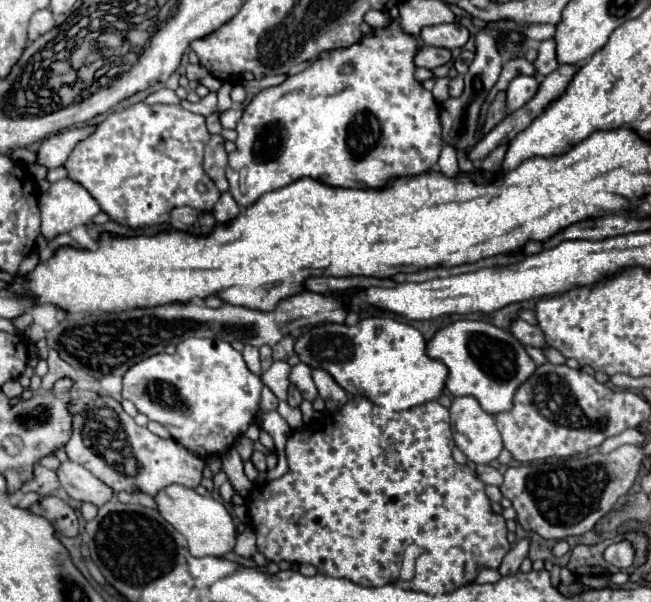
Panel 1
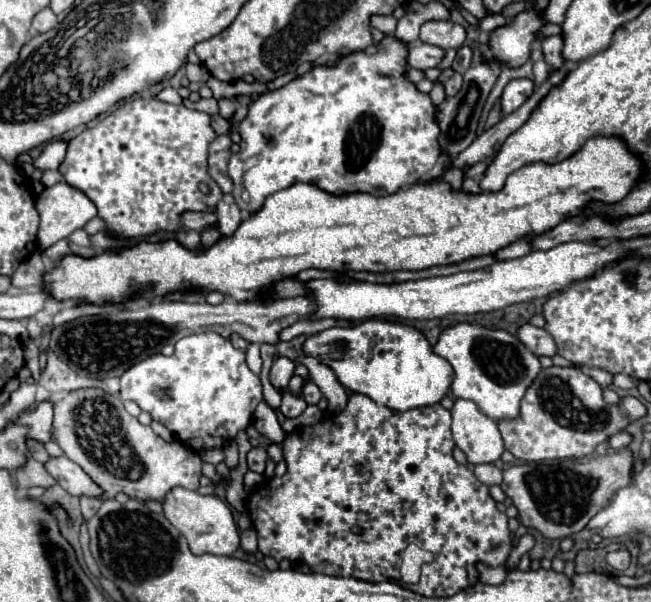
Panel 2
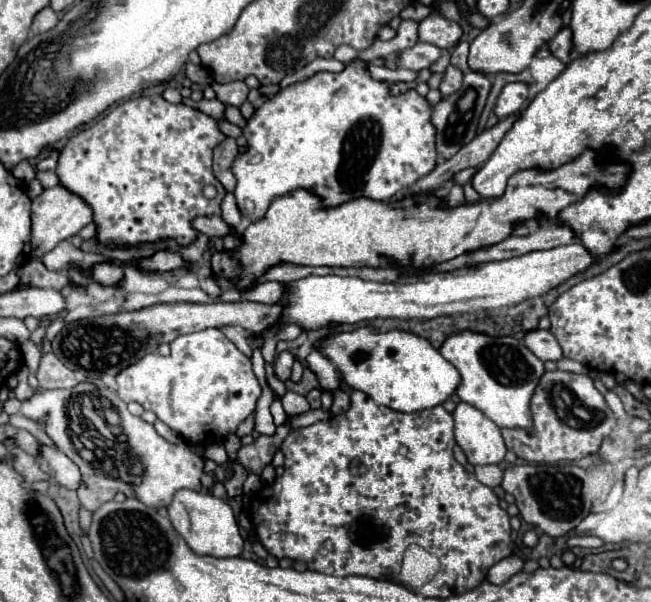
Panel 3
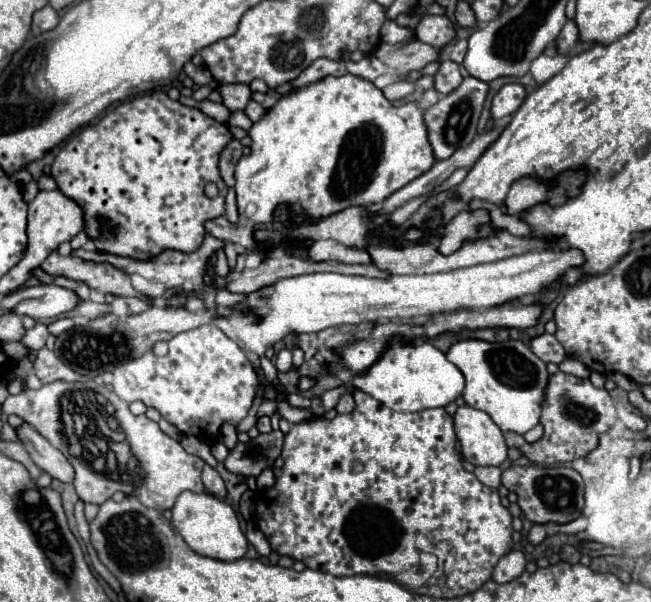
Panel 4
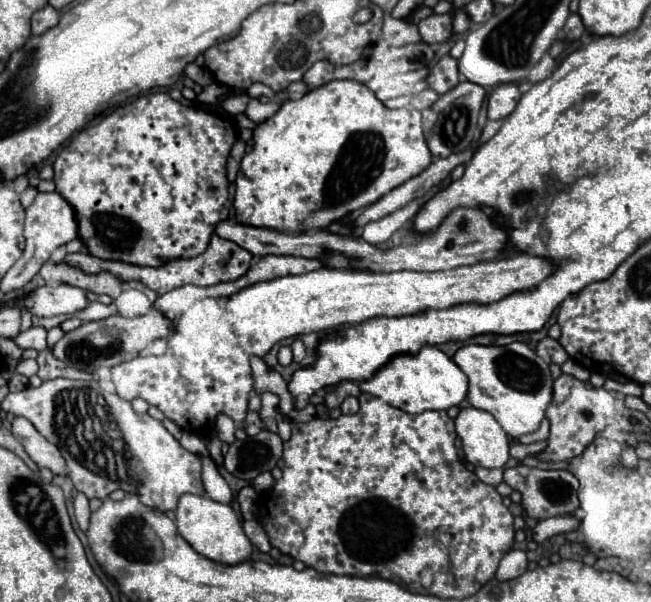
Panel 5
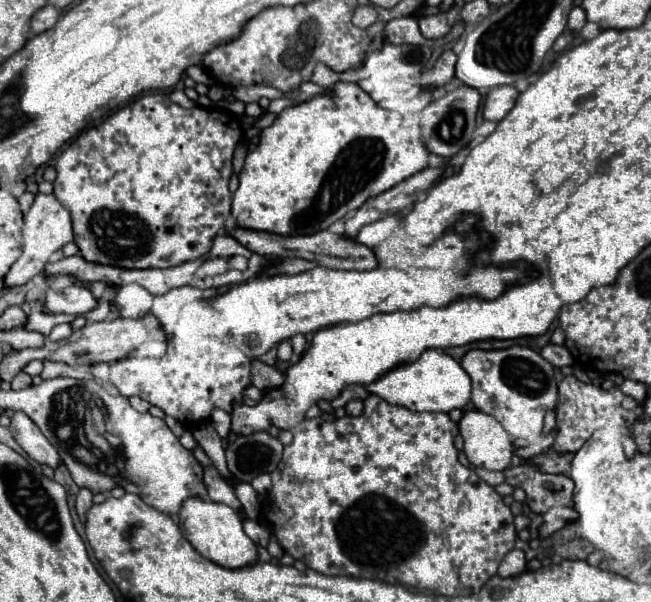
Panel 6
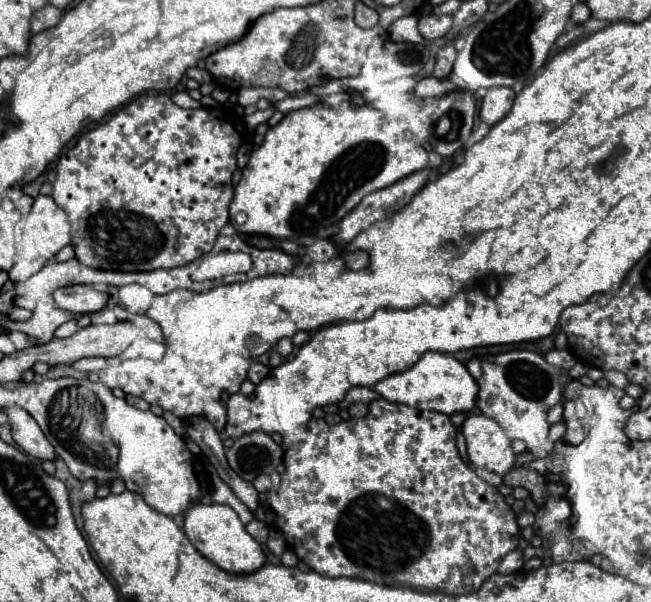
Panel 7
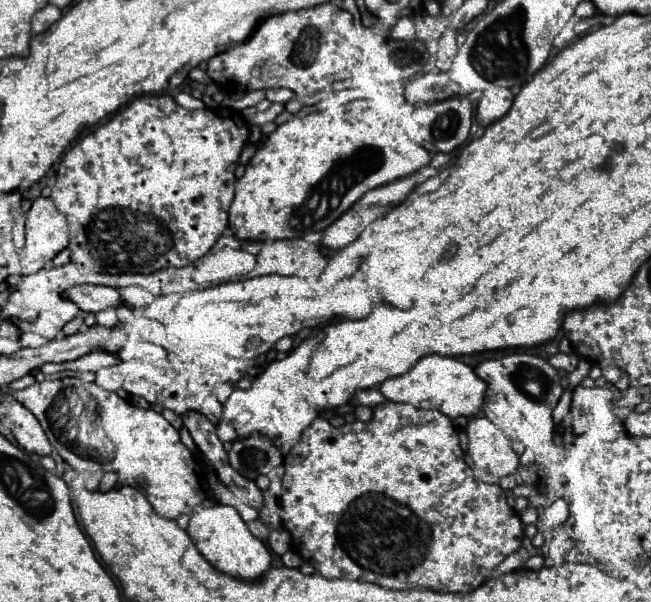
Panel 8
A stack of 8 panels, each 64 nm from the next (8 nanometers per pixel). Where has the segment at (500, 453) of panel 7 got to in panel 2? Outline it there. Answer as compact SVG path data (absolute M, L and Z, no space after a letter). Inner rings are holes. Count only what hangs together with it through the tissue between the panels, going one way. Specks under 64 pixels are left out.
M456 400L452 408L452 434L456 446L468 456L470 464L500 460L504 442L498 424L480 412L470 400Z

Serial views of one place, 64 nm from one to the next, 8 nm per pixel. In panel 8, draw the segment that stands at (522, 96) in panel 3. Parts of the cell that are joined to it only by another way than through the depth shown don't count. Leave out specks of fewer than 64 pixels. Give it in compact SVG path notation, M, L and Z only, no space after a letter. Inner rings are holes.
M496 86L496 88L486 90L482 100L478 102L478 108L476 108L478 120L484 126L500 120L512 108L512 98L514 98L514 94L512 94L510 88Z

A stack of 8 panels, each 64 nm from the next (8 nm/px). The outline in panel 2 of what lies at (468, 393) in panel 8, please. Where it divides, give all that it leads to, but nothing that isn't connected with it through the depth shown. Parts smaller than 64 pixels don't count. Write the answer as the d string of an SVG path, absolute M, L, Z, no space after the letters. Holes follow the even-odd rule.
M364 320L350 328L328 328L312 334L304 344L304 352L328 364L350 392L360 392L398 412L438 404L450 392L454 380L450 362L432 350L422 332L406 324Z

